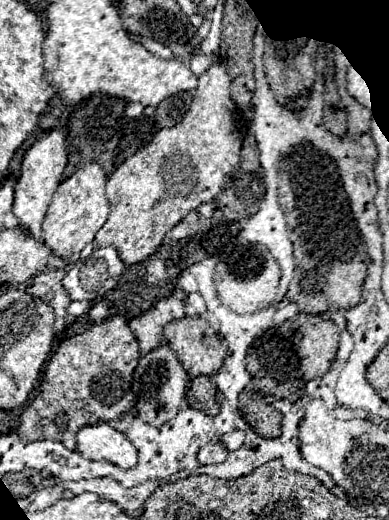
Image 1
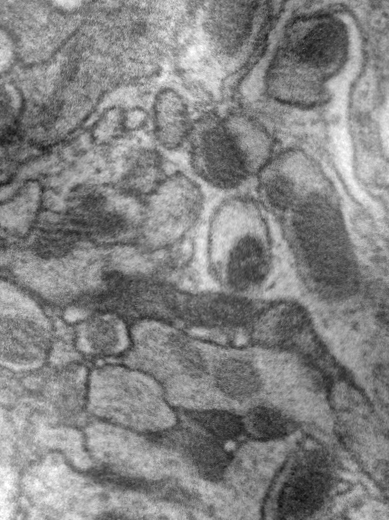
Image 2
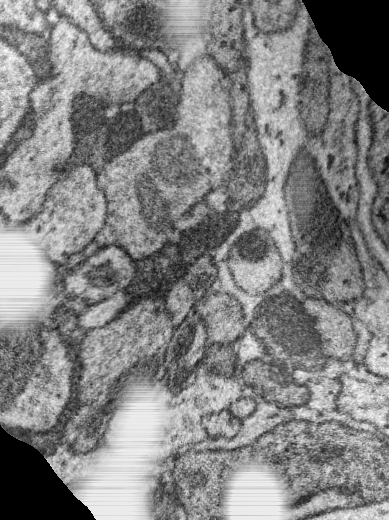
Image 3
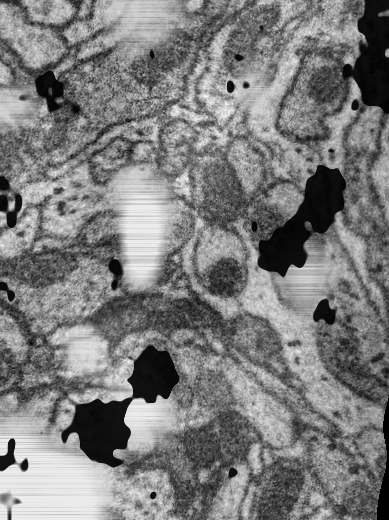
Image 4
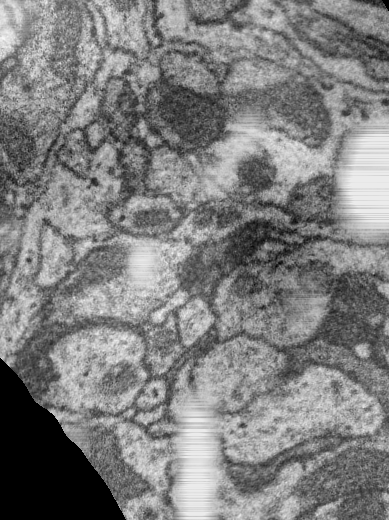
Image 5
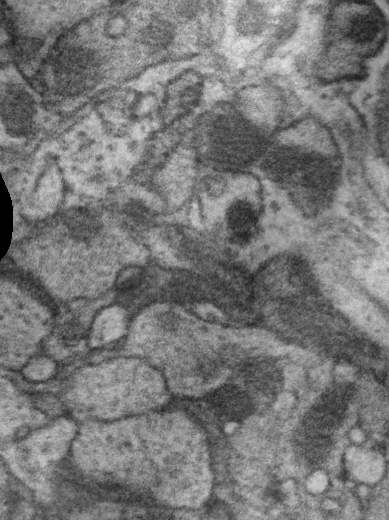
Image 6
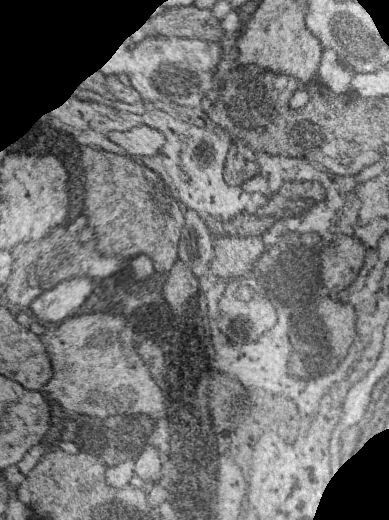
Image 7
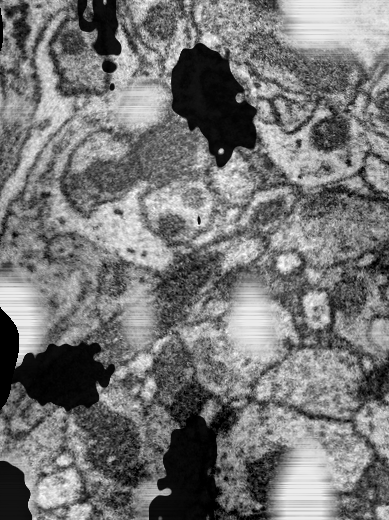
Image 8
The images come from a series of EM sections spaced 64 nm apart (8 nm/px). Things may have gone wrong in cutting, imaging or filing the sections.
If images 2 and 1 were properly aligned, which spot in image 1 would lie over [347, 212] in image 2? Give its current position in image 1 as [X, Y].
[369, 231]

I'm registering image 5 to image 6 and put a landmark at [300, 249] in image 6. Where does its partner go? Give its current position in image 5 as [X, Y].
[316, 168]

